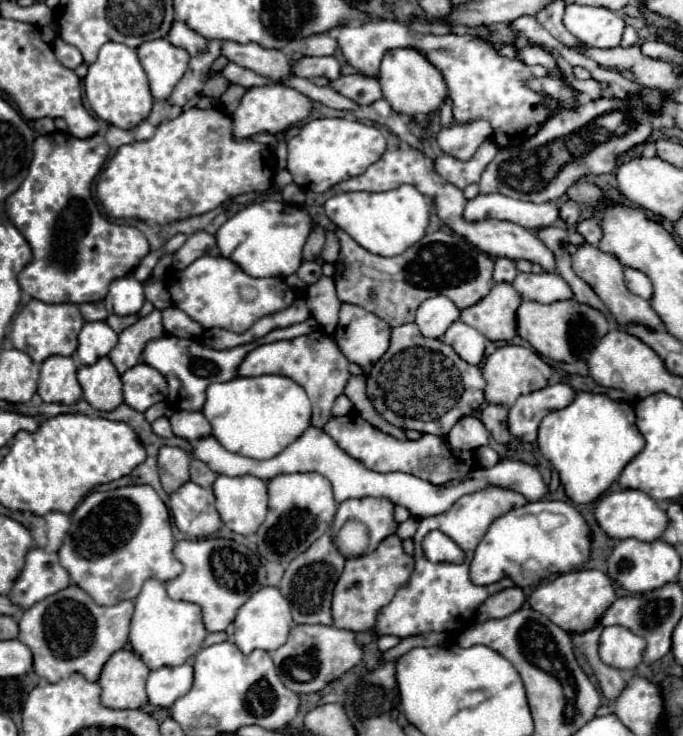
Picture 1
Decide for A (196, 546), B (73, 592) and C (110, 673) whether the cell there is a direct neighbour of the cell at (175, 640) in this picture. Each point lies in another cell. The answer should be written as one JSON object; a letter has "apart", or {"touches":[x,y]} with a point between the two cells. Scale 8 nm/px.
{"A":{"touches":[188,601]},"B":{"touches":[129,623]},"C":{"touches":[140,657]}}

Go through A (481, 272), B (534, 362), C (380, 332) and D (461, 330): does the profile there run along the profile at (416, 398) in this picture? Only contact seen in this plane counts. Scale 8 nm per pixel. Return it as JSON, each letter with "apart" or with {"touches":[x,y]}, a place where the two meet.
{"A":{"touches":[402,323]},"B":{"touches":[485,384]},"C":{"touches":[385,351]},"D":{"touches":[458,354]}}

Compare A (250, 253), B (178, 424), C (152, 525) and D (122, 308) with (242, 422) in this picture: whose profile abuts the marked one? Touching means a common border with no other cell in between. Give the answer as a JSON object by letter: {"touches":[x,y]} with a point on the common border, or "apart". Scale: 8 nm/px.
{"A":"apart","B":{"touches":[208,421]},"C":"apart","D":"apart"}

